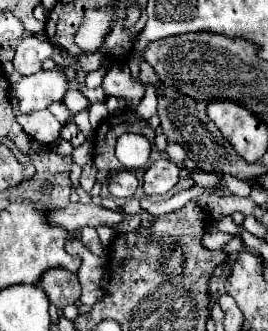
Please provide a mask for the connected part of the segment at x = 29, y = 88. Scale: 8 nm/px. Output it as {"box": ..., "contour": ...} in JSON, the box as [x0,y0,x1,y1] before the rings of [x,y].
{"box":[16,67,68,113],"contour":[[[62,67],[22,77],[22,81],[16,85],[16,97],[20,101],[22,113],[34,113],[46,109],[54,101],[62,101],[66,91],[68,77]]]}

